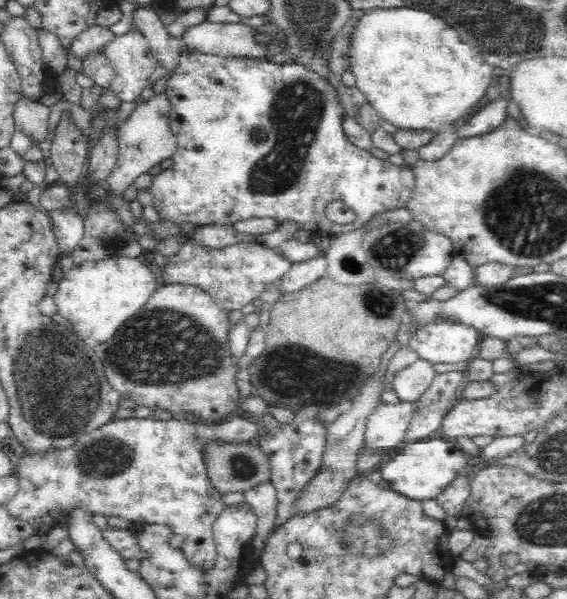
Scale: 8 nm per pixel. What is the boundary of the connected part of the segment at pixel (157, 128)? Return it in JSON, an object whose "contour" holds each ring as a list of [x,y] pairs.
{"contour":[[[156,91],[150,99],[138,98],[134,102],[134,109],[128,114],[128,119],[120,125],[117,162],[106,178],[109,191],[119,196],[139,175],[148,173],[158,163],[172,158],[178,148],[169,124],[170,102],[165,92]]]}

